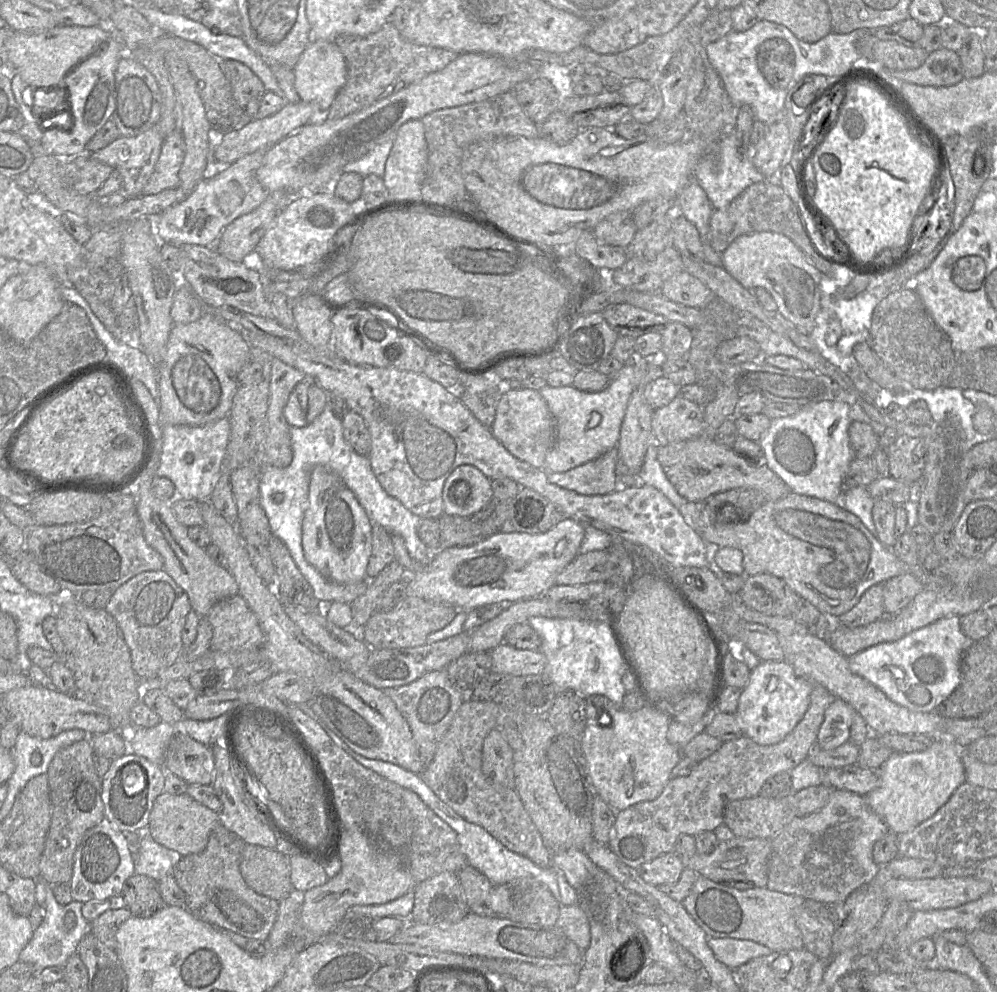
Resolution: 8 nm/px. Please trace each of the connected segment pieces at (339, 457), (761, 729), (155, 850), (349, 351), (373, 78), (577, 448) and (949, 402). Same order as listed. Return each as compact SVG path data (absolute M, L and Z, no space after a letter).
M329 400L324 410L312 423L305 427L290 427L290 438L293 452L291 463L283 468L267 465L262 469L259 485L260 504L268 519L271 533L285 544L297 568L310 584L319 601L350 604L366 591L369 579L366 578L354 584L334 583L325 578L304 557L302 521L308 507L310 473L315 466L325 466L336 472L353 492L371 524L383 527L390 535L401 536L406 550L413 560L423 562L436 554L428 549L417 534L417 528L422 518L413 514L400 501L390 496L377 480L368 456L356 453L347 444L343 436L342 419L333 413Z
M761 661L750 671L736 715L744 735L759 745L774 745L790 734L804 717L814 683L796 674L786 661Z
M146 826L135 831L140 837L140 846L133 855L135 873L153 878L157 882L173 874L174 865L182 858L179 853L157 843Z
M344 308L332 312L331 324L332 346L338 358L359 366L384 368L390 365L390 345L395 348L400 335L395 328L373 315L370 310Z
M391 21L368 36L341 35L335 40L344 55L347 76L344 86L326 112L327 119L339 119L446 67L460 54L452 50L418 45L401 36Z
M634 359L611 378L608 386L600 392L584 392L572 385L564 387L545 386L539 390L554 418L556 440L546 455L546 473L566 472L600 457L617 446L621 424L632 392L646 375L647 361Z
M945 386L935 390L915 389L909 392L893 393L890 396L890 401L907 407L914 401L924 400L932 415L933 423L942 421L948 412L955 412L959 416L971 448L973 435L978 435L972 423L975 405L963 396L963 390Z

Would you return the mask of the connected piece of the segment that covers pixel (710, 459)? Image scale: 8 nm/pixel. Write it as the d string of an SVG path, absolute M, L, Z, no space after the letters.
M698 437L658 446L657 459L678 493L693 503L704 503L718 493L737 488L759 490L763 493L766 501L777 501L792 493L785 482L763 461L748 461L735 453L732 448L717 444L711 437Z

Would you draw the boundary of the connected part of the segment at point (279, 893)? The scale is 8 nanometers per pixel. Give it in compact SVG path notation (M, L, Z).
M246 844L242 851L240 872L255 892L278 902L294 890L289 857L276 849Z

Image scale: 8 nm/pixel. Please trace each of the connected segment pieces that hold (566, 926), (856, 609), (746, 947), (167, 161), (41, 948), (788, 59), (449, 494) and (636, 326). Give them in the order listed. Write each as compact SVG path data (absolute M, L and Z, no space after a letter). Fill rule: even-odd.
M577 905L561 906L558 927L580 950L585 951L591 941L590 924L585 912Z
M877 584L869 588L859 602L851 610L837 617L837 620L847 627L860 627L883 616L883 584Z
M708 937L707 943L716 959L732 970L738 969L752 959L772 953L770 948L750 940Z
M174 129L162 143L153 173L144 186L141 195L150 195L179 185L178 173L185 153L182 135Z
M46 882L46 917L40 926L34 930L33 937L20 954L20 961L31 964L34 967L34 975L41 970L52 967L64 967L67 960L77 952L78 945L86 933L90 931L90 922L82 915L82 902L73 900L67 905L61 905L57 902L52 890L52 886ZM68 913L75 916L75 925L73 928L66 928L65 917Z
M767 39L757 44L756 61L767 82L776 89L789 89L793 83L795 54L785 39Z
M471 465L458 466L443 487L443 513L469 517L483 510L494 497L491 480Z
M626 303L608 306L601 314L619 336L635 339L650 332L661 333L669 323L661 315Z

